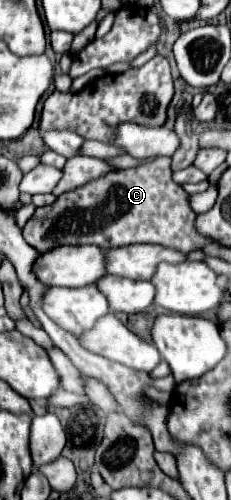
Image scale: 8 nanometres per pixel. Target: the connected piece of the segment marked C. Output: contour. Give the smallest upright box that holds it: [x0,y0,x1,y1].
[24,164,210,254]

